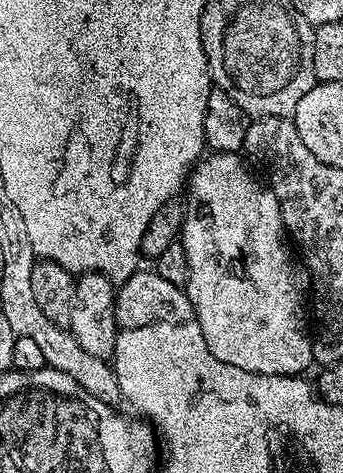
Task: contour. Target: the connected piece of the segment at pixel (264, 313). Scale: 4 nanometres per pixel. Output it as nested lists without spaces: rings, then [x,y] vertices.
[[[212,151],[205,154],[191,168],[186,180],[188,199],[184,203],[184,224],[180,230],[178,241],[186,249],[186,265],[188,266],[188,282],[186,290],[192,302],[194,321],[202,329],[203,343],[208,351],[214,353],[218,361],[226,361],[226,365],[234,365],[240,372],[250,375],[295,375],[304,373],[308,366],[313,366],[312,335],[310,334],[310,315],[306,308],[310,303],[310,276],[307,270],[296,268],[292,255],[288,252],[289,244],[286,242],[284,218],[280,212],[280,202],[273,193],[271,186],[263,178],[260,179],[240,160],[239,154],[231,151]]]

